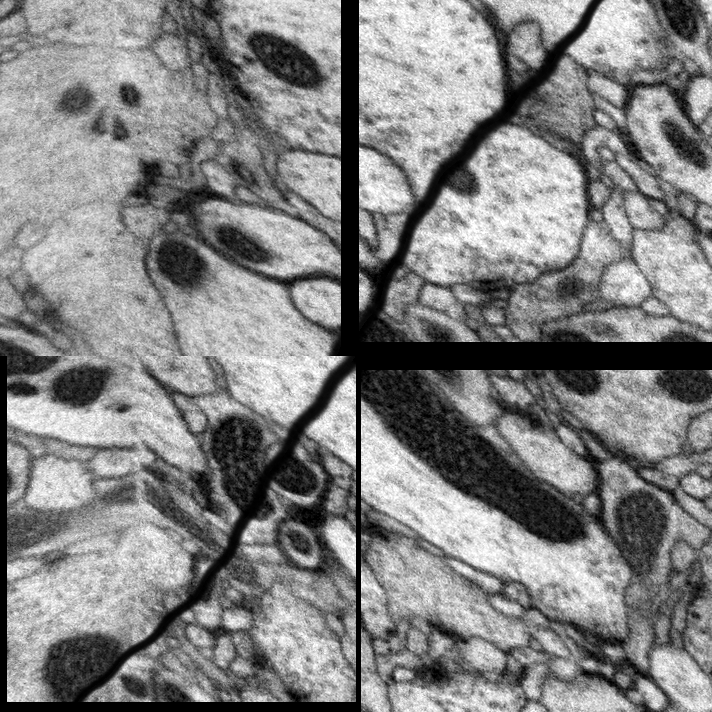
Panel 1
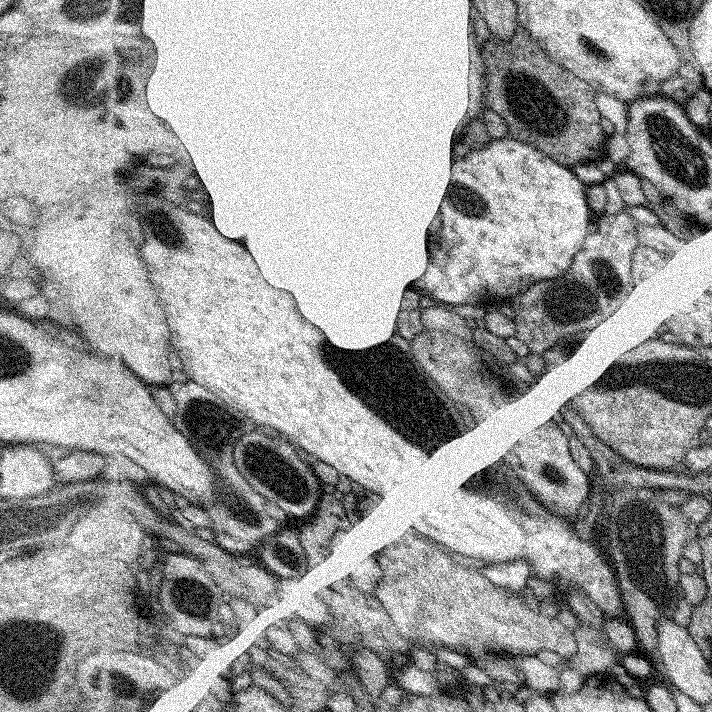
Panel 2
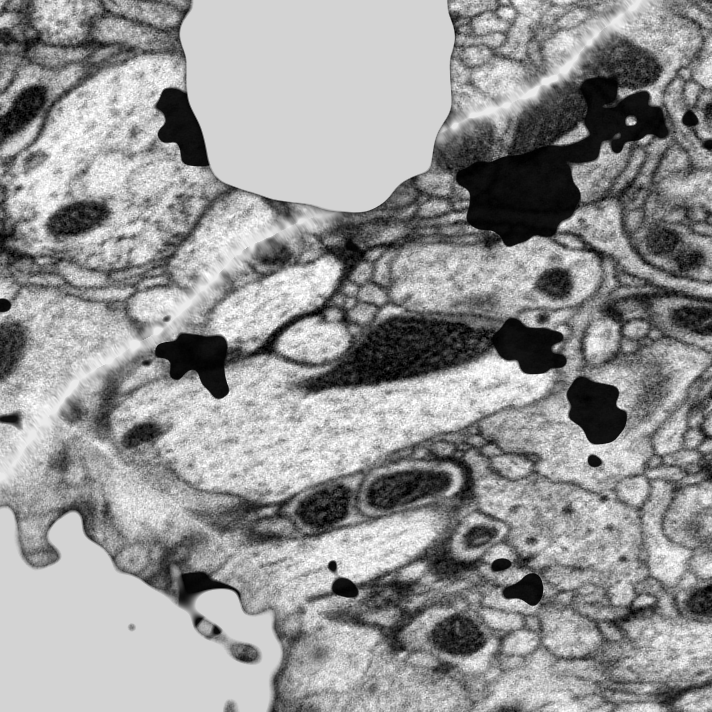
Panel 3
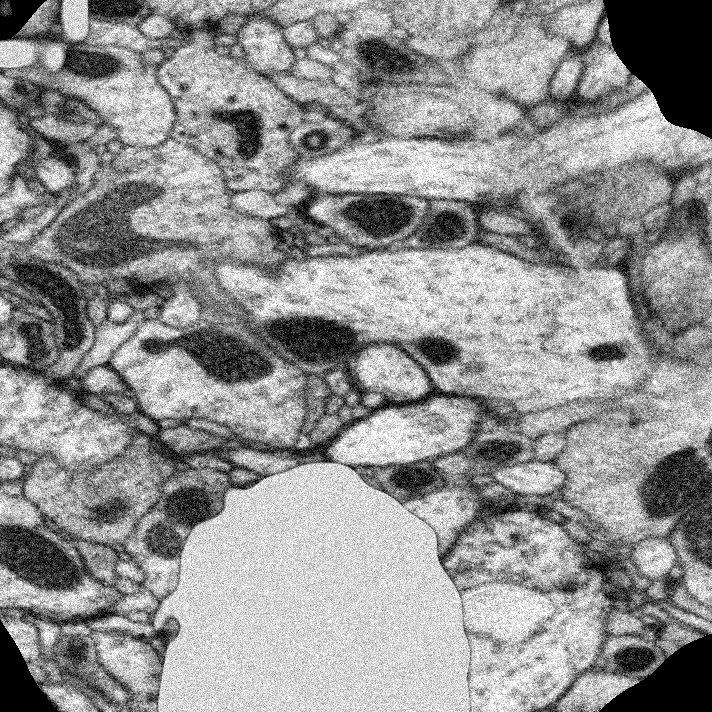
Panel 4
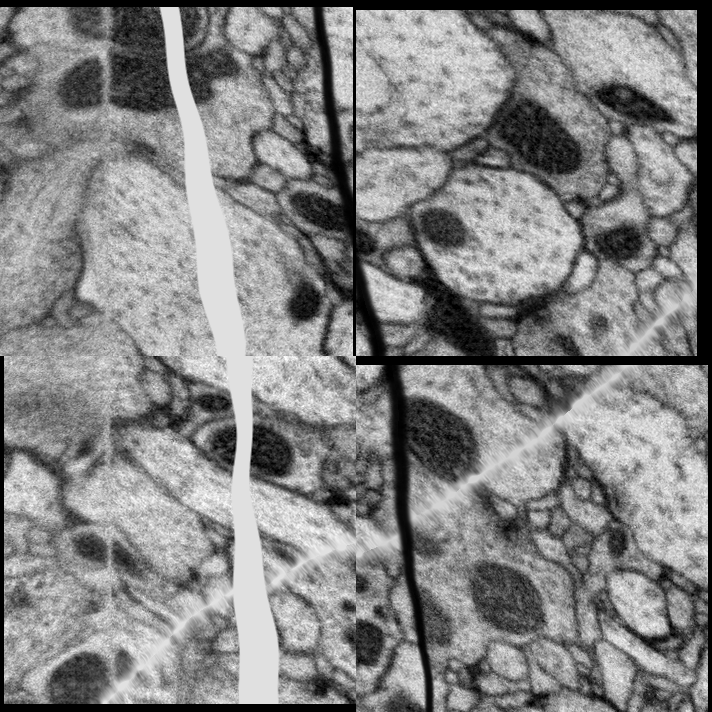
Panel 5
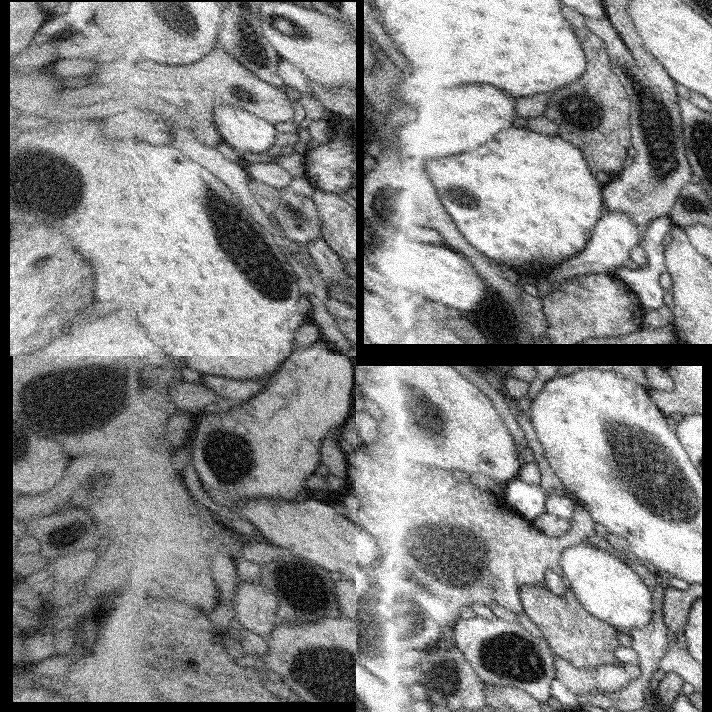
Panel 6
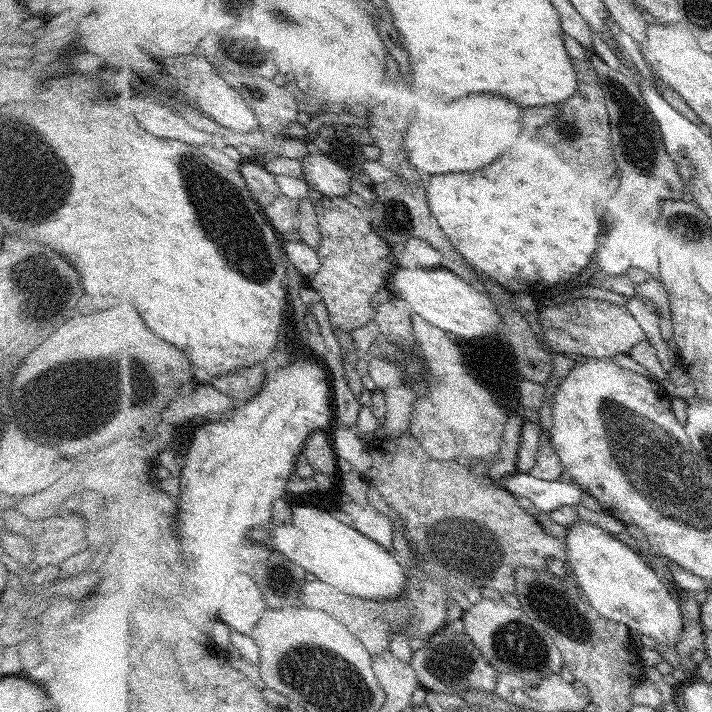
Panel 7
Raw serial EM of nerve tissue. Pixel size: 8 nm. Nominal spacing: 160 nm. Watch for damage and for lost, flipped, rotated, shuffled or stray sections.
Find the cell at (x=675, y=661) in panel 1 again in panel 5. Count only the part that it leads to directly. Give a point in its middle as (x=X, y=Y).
(x=642, y=604)

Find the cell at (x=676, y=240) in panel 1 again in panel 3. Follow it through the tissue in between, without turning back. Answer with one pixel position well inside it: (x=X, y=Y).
(x=506, y=78)

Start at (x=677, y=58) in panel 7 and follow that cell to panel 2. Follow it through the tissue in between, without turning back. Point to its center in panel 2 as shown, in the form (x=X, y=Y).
(x=589, y=21)

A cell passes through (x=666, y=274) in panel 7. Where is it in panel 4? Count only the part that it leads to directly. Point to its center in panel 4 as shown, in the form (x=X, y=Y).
(x=1, y=553)

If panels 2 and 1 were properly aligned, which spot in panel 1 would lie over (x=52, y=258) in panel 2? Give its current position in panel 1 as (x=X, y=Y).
(x=53, y=274)

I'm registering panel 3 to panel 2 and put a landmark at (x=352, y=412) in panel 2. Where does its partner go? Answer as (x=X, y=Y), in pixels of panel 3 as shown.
(x=418, y=387)

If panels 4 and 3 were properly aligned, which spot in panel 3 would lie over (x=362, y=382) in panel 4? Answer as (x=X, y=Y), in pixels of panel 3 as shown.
(x=347, y=329)

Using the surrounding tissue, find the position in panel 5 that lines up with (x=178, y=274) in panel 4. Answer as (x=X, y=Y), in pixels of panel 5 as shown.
(x=461, y=527)

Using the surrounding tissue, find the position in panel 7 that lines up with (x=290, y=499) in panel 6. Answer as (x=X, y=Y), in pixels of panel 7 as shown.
(x=283, y=505)

